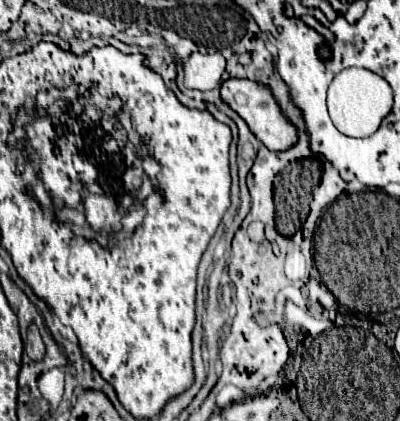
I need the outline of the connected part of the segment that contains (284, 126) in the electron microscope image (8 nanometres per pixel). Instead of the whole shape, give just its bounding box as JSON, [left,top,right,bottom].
[221,79,297,151]

